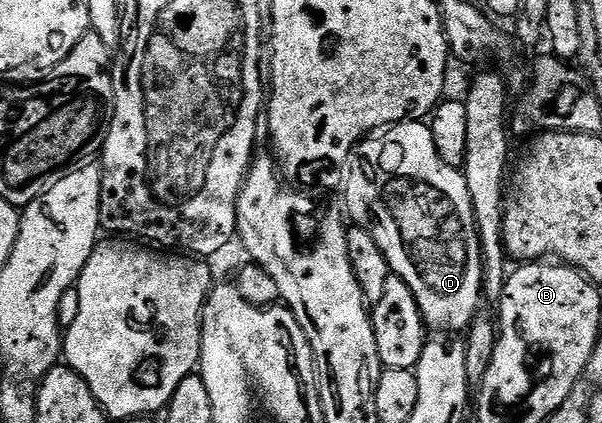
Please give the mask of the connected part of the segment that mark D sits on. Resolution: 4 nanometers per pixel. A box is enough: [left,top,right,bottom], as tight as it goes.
[344,120,484,332]

